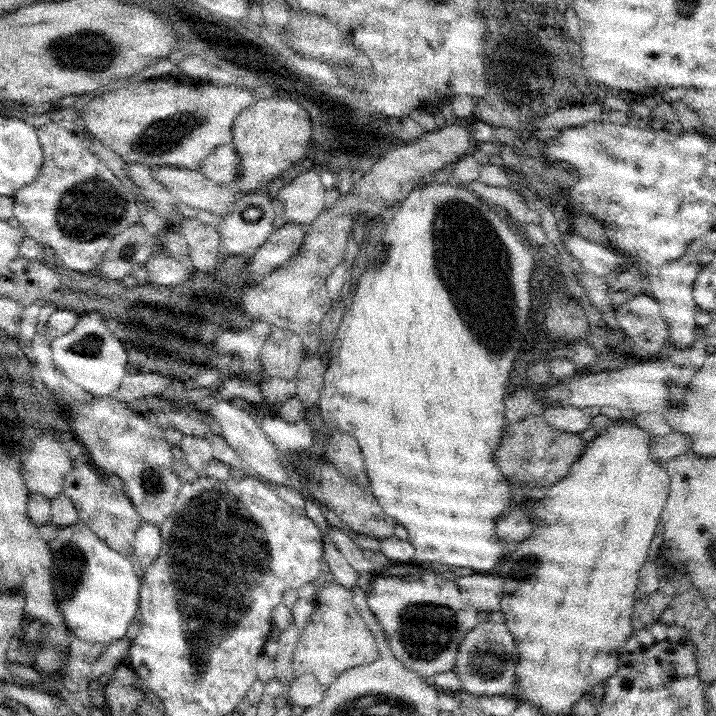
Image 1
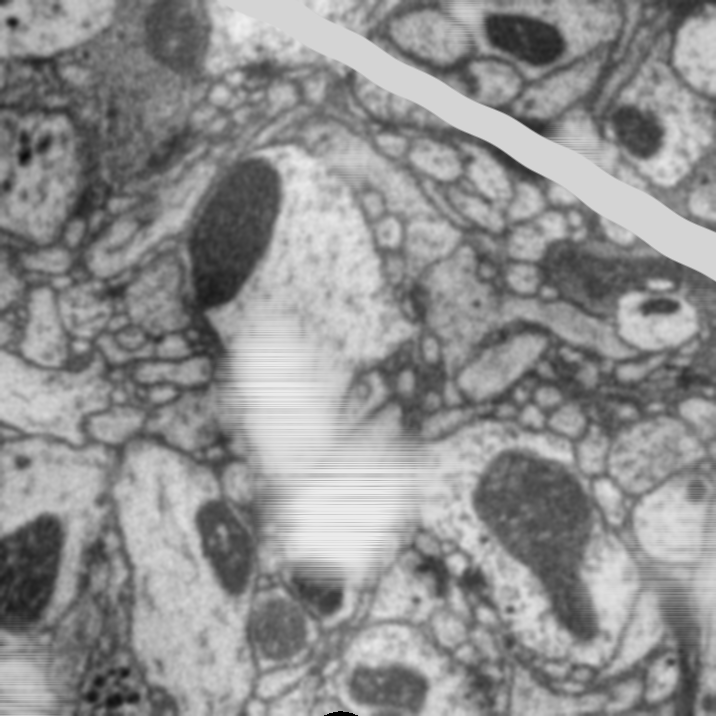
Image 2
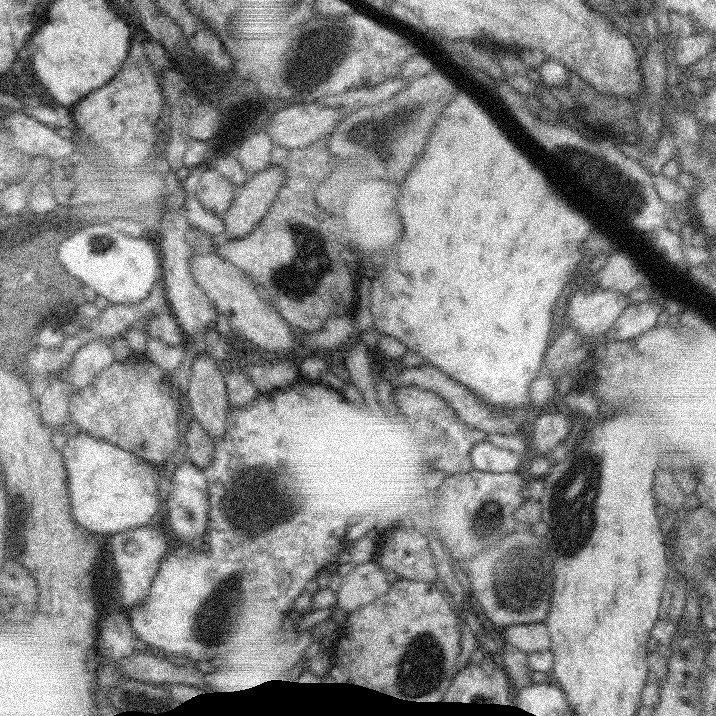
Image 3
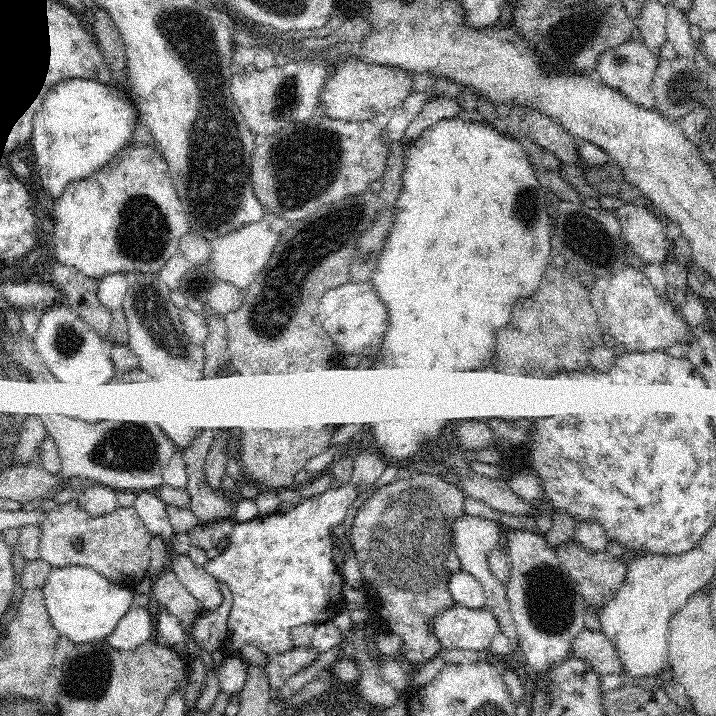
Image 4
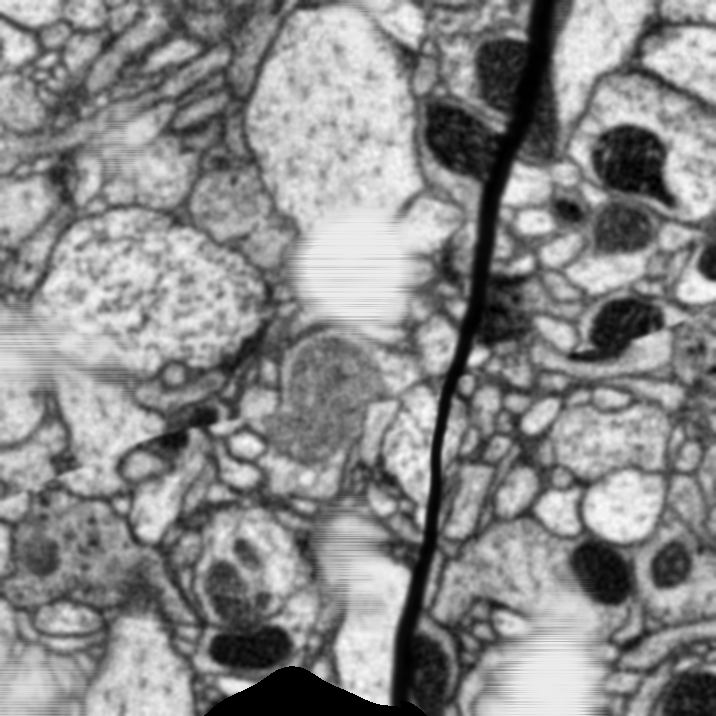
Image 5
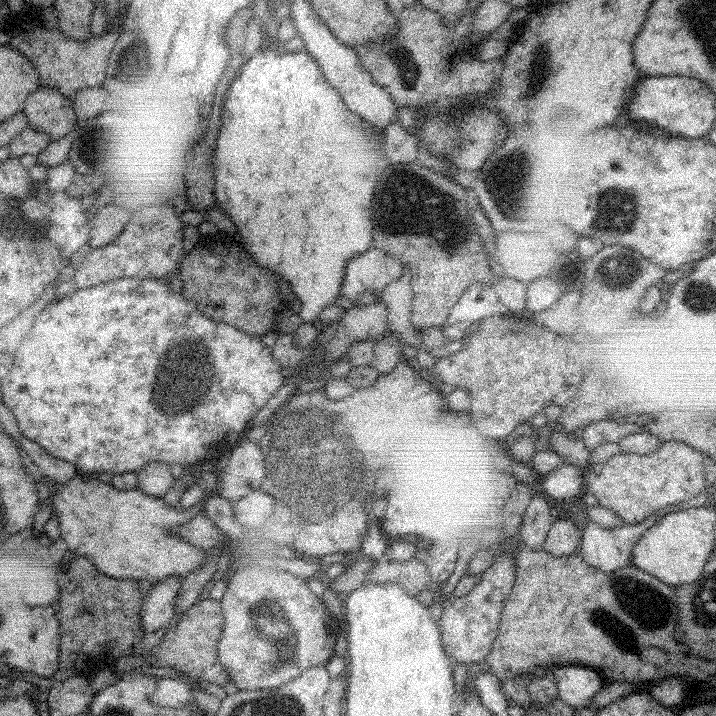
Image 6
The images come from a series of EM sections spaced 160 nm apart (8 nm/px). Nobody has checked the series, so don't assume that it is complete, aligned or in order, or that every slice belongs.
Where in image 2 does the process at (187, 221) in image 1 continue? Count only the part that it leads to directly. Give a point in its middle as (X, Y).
(529, 198)

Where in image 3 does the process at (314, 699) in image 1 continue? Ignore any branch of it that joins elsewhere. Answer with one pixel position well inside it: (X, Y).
(362, 586)

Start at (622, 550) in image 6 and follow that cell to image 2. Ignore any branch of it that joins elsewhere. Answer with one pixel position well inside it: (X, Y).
(645, 633)

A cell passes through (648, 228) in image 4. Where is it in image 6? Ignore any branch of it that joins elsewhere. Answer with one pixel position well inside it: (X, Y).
(105, 223)

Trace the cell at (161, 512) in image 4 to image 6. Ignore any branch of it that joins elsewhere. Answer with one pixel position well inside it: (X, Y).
(567, 481)

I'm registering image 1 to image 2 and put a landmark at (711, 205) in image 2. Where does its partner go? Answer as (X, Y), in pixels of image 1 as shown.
(32, 286)

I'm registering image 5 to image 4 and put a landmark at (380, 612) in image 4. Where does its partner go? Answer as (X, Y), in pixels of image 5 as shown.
(335, 485)

